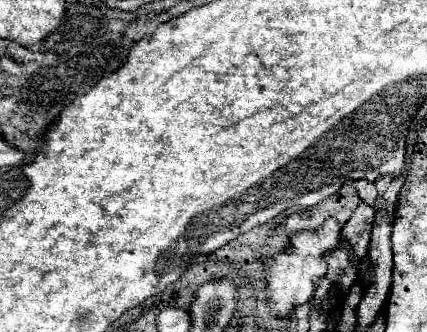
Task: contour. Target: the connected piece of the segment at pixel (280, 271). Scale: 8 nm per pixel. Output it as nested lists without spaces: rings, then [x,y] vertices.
[[[335,218],[325,220],[321,230],[317,232],[299,232],[291,238],[291,248],[279,254],[275,260],[265,260],[269,274],[269,308],[275,316],[289,316],[297,306],[313,300],[315,294],[315,280],[325,276],[323,252],[329,248],[339,246],[341,242],[341,226]]]

